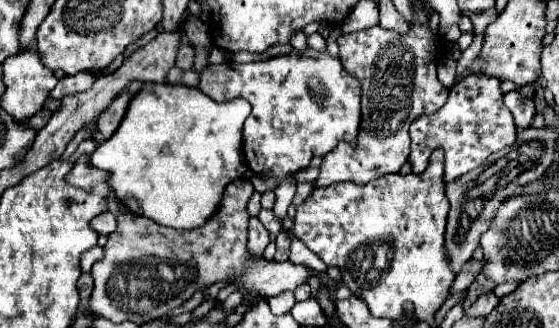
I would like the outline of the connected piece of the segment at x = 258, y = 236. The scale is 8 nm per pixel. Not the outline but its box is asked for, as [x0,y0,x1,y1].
[248,217,268,255]

